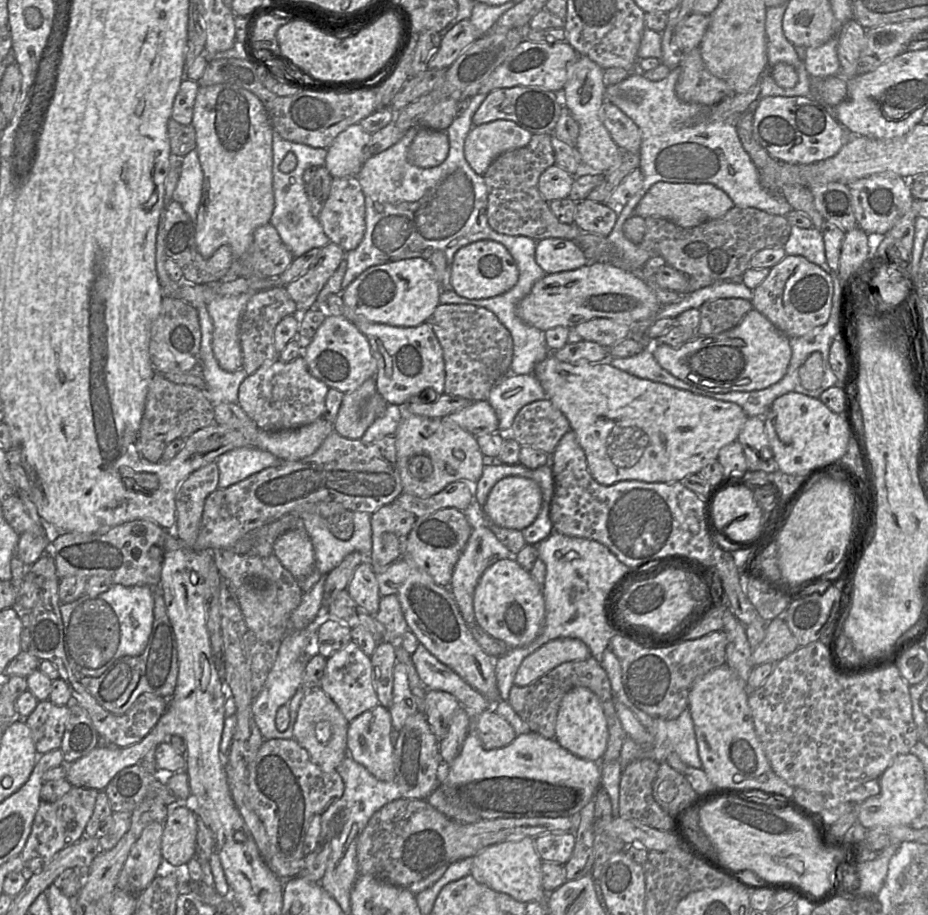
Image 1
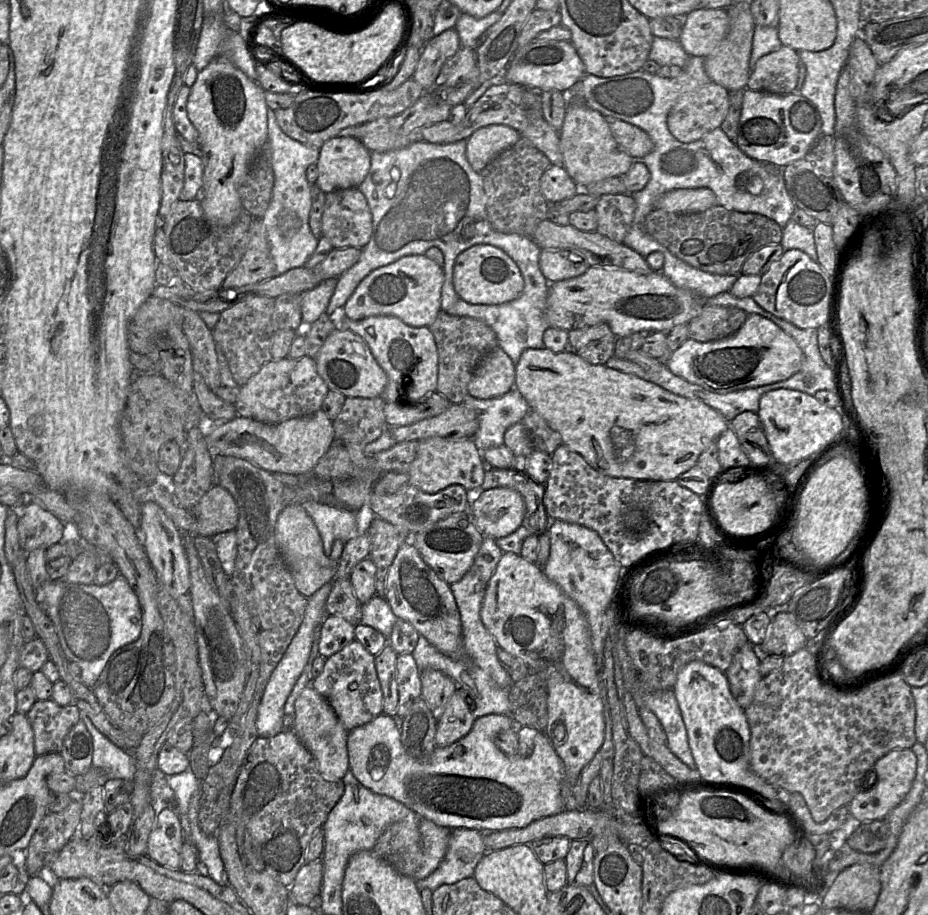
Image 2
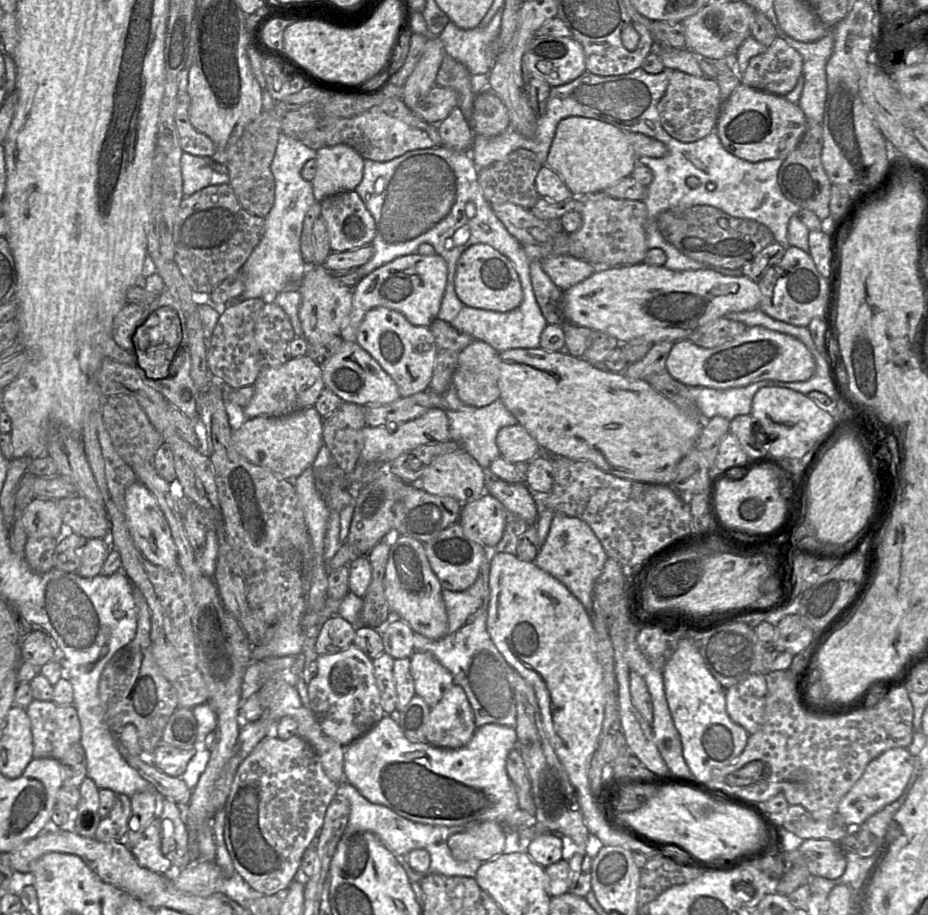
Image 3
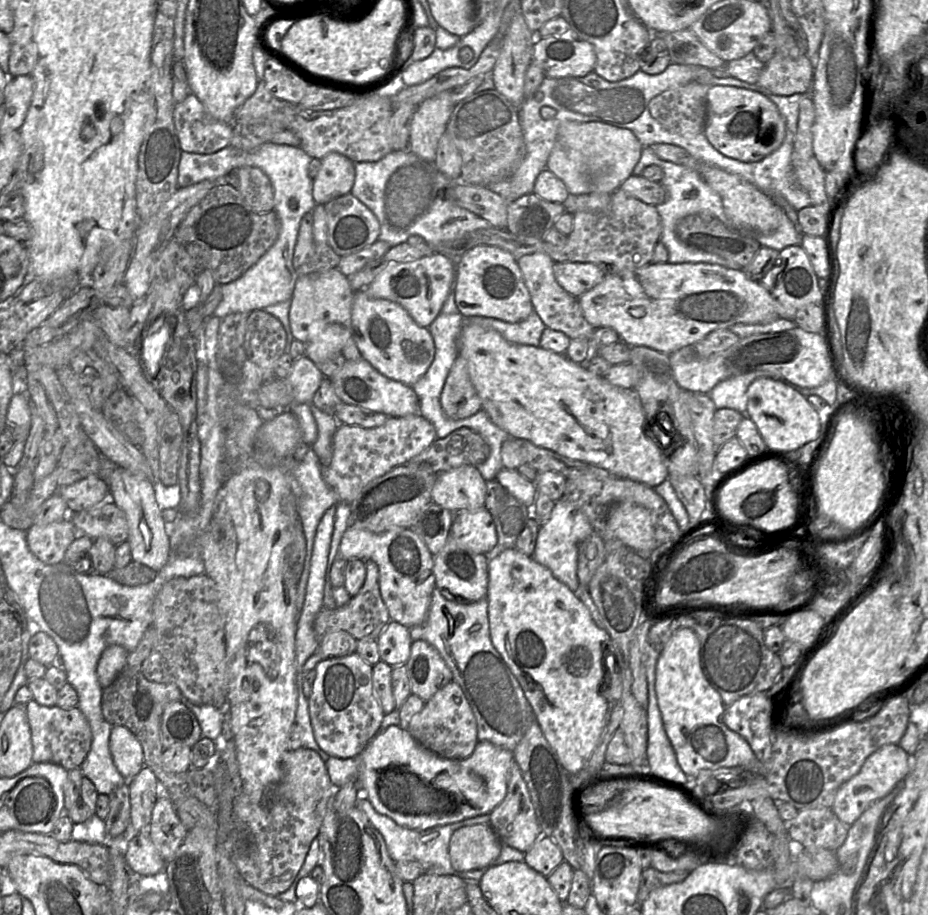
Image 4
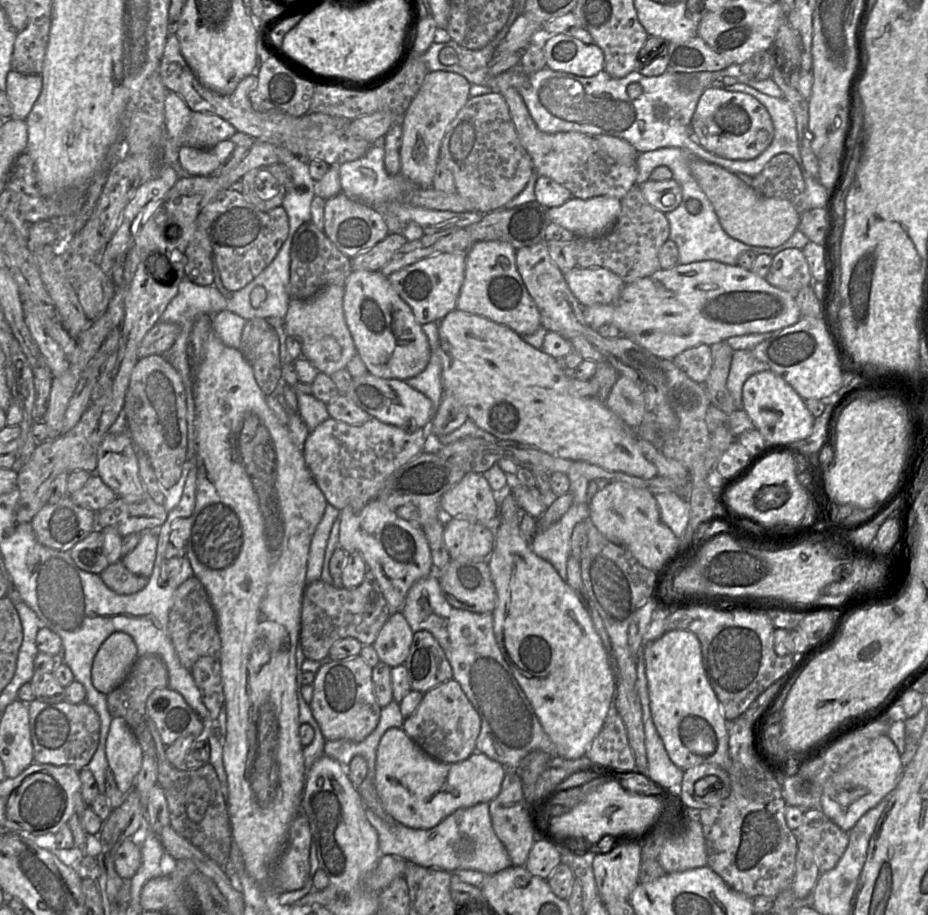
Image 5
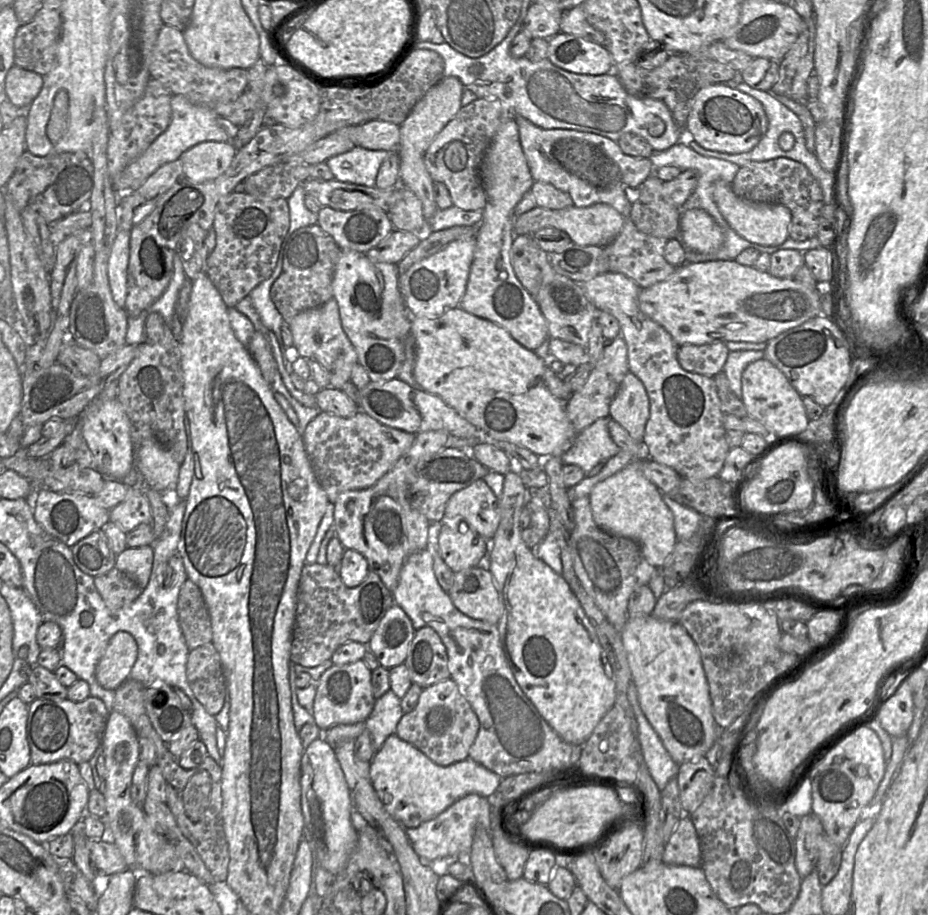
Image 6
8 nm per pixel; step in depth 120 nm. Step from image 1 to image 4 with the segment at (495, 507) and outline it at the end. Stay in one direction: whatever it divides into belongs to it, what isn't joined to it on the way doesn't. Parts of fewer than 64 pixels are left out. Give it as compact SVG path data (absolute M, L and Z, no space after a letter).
M486 507L460 511L453 519L450 537L477 554L486 554L498 543L496 526Z

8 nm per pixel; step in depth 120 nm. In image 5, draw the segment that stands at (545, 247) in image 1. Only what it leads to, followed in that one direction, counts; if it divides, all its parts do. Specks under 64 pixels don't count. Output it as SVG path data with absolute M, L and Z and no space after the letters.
M575 267L564 274L564 279L583 307L613 303L626 284L617 274L602 267Z

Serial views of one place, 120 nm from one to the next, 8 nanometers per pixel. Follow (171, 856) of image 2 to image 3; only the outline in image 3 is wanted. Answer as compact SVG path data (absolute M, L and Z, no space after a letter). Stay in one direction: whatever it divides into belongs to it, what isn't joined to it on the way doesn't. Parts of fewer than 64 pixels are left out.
M158 817L149 822L139 842L129 848L137 862L153 872L165 874L172 867L161 851L161 820Z

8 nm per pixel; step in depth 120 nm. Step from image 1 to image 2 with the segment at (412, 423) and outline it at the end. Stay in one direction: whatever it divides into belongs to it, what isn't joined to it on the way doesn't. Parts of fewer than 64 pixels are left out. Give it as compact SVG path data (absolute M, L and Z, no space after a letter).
M431 437L420 440L416 457L410 468L409 484L429 494L437 493L453 484L459 484L468 491L481 487L484 475L482 452L472 438L449 440Z

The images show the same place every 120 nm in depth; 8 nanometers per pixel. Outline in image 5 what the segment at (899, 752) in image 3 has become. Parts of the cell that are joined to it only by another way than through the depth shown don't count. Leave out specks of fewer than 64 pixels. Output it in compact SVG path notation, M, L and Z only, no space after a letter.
M880 735L872 741L867 752L849 761L826 780L820 798L820 809L840 829L848 832L869 809L889 797L903 770L904 765L897 747L887 735Z

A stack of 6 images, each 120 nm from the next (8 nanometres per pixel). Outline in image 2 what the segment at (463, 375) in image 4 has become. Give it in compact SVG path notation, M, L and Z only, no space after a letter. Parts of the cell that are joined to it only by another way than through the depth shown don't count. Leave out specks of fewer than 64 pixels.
M499 346L479 363L468 384L468 394L477 399L500 397L514 387L515 365Z

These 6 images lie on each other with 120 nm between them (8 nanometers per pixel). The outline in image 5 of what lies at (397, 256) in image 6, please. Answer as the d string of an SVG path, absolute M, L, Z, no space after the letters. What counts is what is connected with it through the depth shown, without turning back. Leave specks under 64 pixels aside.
M389 233L384 240L378 242L372 249L350 258L352 271L380 271L406 242L407 240L402 234Z

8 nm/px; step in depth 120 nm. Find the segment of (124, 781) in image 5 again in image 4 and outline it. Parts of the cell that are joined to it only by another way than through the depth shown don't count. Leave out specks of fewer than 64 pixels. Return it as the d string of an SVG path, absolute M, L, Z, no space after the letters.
M113 726L109 747L118 771L127 781L133 779L144 766L140 741L125 726Z

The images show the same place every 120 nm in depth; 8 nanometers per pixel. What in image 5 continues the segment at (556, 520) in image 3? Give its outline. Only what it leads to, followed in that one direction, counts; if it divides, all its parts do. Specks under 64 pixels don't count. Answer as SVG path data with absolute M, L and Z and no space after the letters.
M568 472L567 476L570 479L569 492L573 495L571 507L550 528L538 532L533 543L531 544L531 549L533 552L540 558L550 562L564 581L567 581L567 561L571 555L571 536L573 529L577 523L584 521L590 516L587 498L589 480L577 472Z

